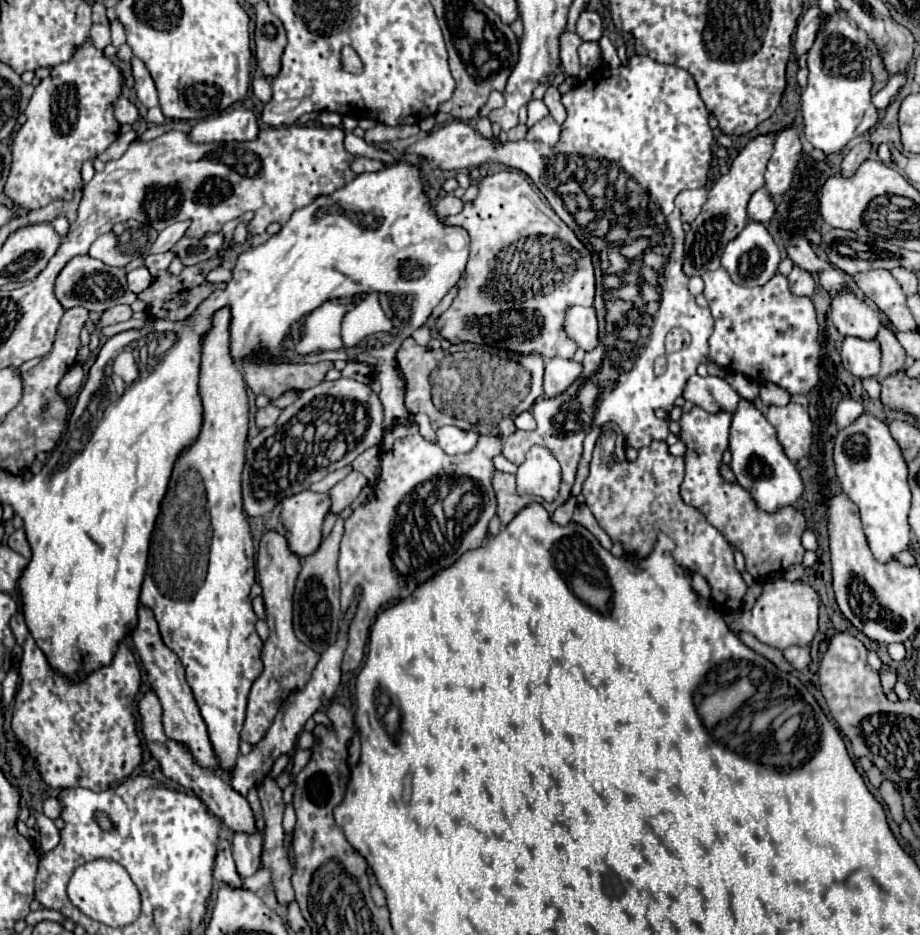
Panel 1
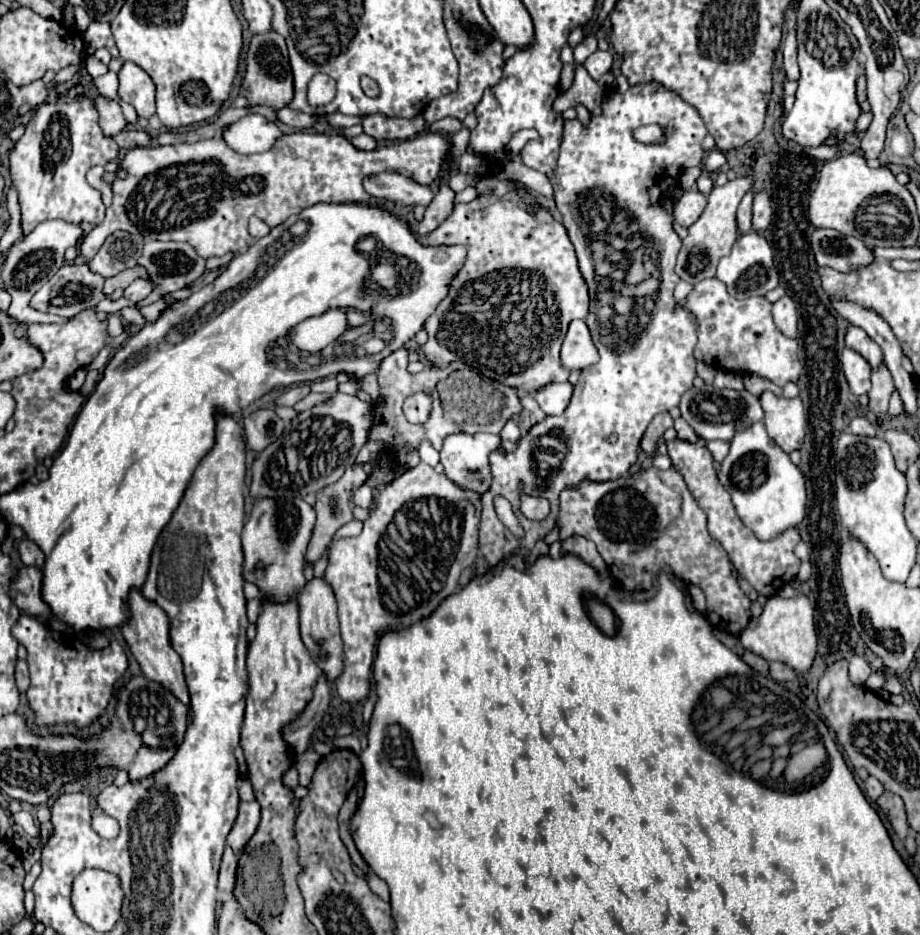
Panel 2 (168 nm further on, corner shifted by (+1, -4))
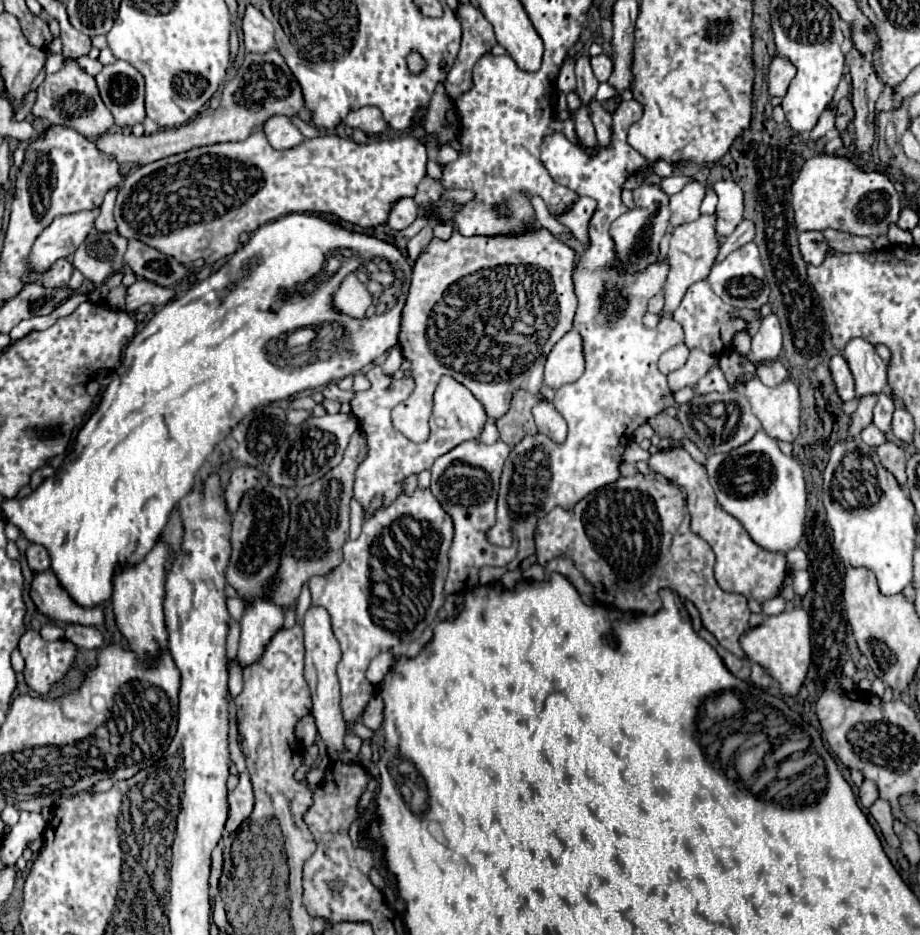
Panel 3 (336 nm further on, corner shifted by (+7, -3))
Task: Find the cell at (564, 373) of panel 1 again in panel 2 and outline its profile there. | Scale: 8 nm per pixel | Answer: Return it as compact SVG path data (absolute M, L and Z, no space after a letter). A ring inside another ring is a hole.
M565 381L565 383L543 385L541 389L535 391L533 397L545 415L561 415L571 399L571 393L573 393L573 385Z

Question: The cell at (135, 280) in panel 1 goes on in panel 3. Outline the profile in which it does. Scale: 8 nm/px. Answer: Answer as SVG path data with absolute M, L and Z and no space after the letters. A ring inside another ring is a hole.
M137 280L133 286L127 288L127 312L135 314L139 306L151 304L151 306L165 306L169 300L173 300L175 292L173 288L163 288L149 280Z

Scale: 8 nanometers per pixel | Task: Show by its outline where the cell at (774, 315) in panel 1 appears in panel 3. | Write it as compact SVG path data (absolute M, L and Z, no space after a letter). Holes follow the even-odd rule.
M705 280L693 284L687 290L687 294L681 300L679 308L675 310L673 318L683 326L687 348L701 348L703 352L713 354L713 356L725 354L731 348L733 336L739 330L747 328L749 334L755 334L759 324L761 324L759 312L751 312L751 310L743 310L743 308L731 308L729 304L719 300L719 296L715 296L715 292L711 292L711 286Z

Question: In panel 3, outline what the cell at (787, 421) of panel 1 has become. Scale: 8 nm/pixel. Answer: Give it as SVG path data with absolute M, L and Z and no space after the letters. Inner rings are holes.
M751 378L745 388L755 416L761 420L763 430L771 438L793 442L800 429L800 395L791 380L781 382L775 388L765 386L759 378Z

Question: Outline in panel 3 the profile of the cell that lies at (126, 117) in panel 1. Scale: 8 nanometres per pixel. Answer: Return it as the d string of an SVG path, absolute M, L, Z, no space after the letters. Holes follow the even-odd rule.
M67 60L59 72L45 78L45 82L37 90L33 116L47 120L49 124L63 124L75 128L79 134L87 136L89 140L99 138L113 126L113 116L99 98L95 78L89 76L85 70L81 70L81 66L75 60Z

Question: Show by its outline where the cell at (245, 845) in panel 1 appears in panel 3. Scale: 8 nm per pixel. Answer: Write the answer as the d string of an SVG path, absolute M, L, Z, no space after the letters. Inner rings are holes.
M243 772L239 776L239 784L233 792L229 792L229 818L225 824L225 830L231 834L239 828L243 820L247 820L253 812L253 788L249 774Z

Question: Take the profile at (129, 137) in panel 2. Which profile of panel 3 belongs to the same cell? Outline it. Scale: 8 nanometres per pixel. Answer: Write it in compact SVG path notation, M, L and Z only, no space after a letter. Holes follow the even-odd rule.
M271 50L267 54L245 54L245 60L241 68L237 70L237 76L223 88L223 100L217 110L203 110L193 120L179 128L159 130L155 134L145 134L141 138L133 136L127 130L119 132L105 132L95 140L95 146L101 152L107 152L109 156L115 156L119 160L119 174L125 178L129 172L143 164L151 164L155 160L187 152L191 148L199 146L211 146L217 142L237 142L251 136L255 130L259 130L271 116L285 114L285 116L297 116L303 122L311 122L311 112L305 108L303 92L295 76L291 74L289 66L285 64L283 56L277 50Z

